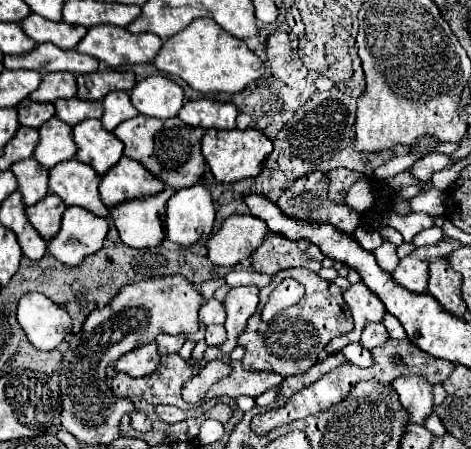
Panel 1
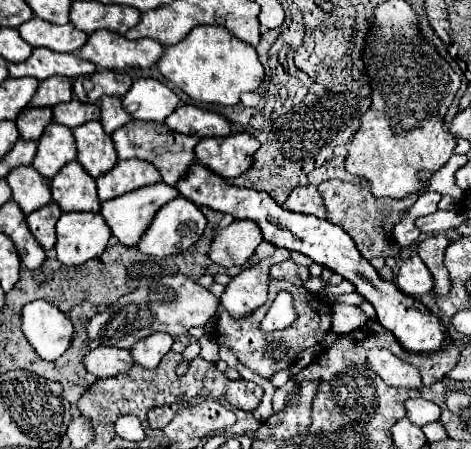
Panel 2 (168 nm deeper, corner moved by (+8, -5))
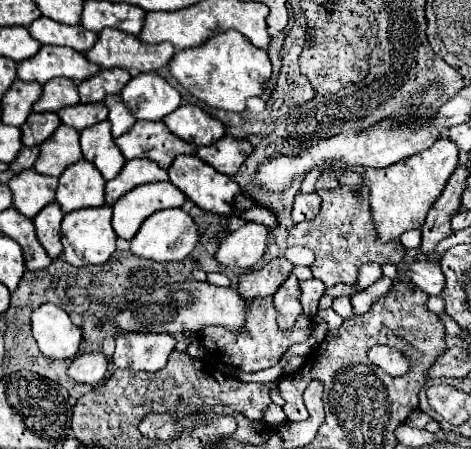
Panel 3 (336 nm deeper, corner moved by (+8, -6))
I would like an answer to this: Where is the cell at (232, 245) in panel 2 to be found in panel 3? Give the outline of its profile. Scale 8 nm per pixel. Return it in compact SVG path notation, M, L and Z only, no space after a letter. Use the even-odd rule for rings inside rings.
M246 222L220 242L216 260L230 268L252 268L266 252L268 228L264 224Z

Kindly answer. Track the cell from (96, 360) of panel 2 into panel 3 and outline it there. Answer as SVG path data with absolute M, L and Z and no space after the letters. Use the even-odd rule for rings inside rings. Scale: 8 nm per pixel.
M86 352L72 360L72 364L68 368L68 376L74 382L84 382L84 384L94 386L104 380L106 368L108 368L108 360L106 360L104 352Z

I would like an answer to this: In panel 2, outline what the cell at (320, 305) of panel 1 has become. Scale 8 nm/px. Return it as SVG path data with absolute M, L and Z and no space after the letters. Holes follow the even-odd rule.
M272 281L270 291L268 291L268 301L274 299L276 293L282 291L282 289L292 293L294 307L296 307L296 313L298 313L298 319L290 327L286 327L282 331L264 333L258 327L260 321L264 319L266 309L268 309L266 303L264 303L252 315L248 315L244 319L238 319L238 321L230 319L226 315L226 311L220 311L220 323L218 323L216 333L214 333L218 343L228 345L242 365L246 365L250 371L254 371L256 375L260 375L264 379L270 379L276 371L282 371L282 369L288 369L290 365L294 365L302 351L306 351L310 347L316 347L326 337L326 333L332 329L332 309L330 309L330 305L320 301L316 295L308 293L304 287L296 287L296 285L288 283L288 281Z

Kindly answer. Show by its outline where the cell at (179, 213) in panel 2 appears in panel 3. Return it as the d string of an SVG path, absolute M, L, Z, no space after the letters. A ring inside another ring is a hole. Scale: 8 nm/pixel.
M172 208L152 214L140 226L140 232L136 232L136 236L130 240L130 250L142 258L152 258L156 262L170 262L170 260L184 260L198 242L200 242L200 232L194 220L182 208Z

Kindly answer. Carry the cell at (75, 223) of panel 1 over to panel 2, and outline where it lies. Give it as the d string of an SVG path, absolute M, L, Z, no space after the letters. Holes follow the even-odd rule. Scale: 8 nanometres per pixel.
M62 213L56 235L56 259L72 267L104 253L110 239L110 227L100 213Z

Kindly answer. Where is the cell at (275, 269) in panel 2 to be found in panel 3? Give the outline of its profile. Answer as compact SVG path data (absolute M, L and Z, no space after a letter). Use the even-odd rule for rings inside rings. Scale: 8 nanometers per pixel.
M292 274L274 294L274 308L276 308L276 320L278 326L288 330L294 326L296 318L302 314L300 306L300 288L298 288L298 278Z

